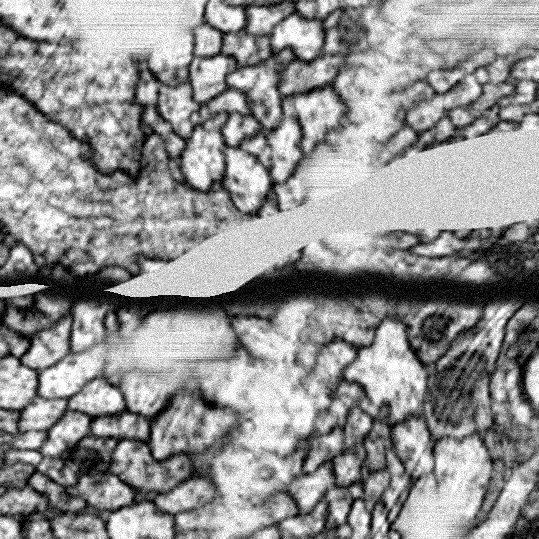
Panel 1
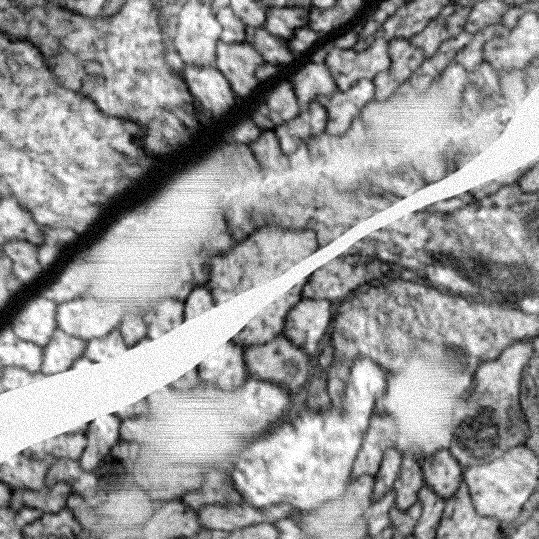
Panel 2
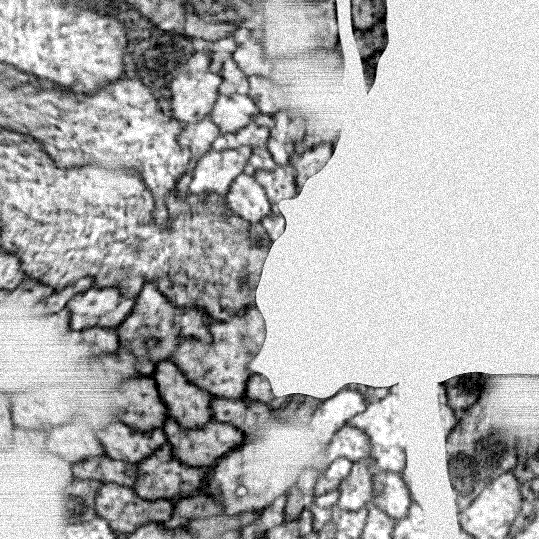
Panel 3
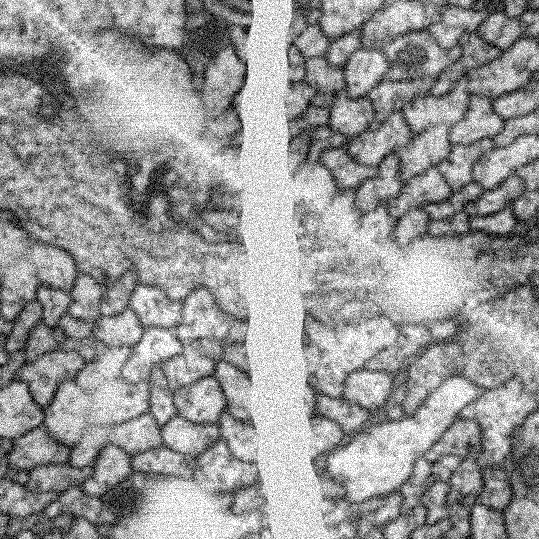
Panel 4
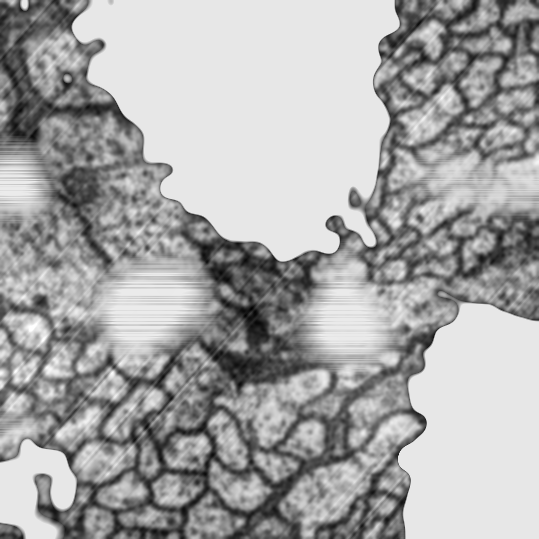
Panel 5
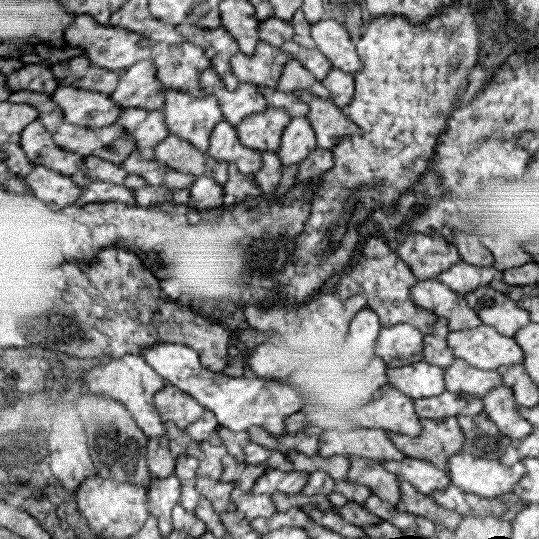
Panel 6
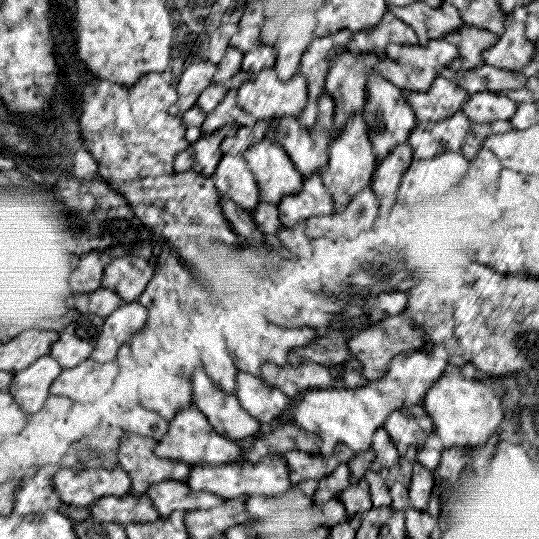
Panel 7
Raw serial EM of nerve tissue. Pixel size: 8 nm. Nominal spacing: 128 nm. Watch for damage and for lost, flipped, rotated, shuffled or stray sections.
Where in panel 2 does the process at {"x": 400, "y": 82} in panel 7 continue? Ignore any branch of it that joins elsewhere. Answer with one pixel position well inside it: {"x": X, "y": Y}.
{"x": 409, "y": 19}

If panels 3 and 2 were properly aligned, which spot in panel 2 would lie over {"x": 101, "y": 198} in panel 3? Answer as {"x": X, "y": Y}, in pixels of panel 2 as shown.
{"x": 94, "y": 148}

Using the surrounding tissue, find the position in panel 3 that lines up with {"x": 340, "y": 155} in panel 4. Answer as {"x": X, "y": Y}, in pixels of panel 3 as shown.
{"x": 271, "y": 176}

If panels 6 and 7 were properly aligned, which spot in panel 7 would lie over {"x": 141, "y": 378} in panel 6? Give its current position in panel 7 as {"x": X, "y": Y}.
{"x": 439, "y": 397}

